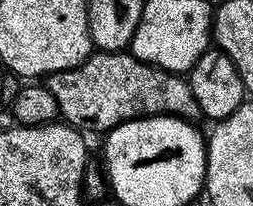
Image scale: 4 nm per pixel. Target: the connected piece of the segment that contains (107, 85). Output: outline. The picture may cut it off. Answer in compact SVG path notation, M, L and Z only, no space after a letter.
M129 51L91 52L76 67L49 74L44 84L56 99L61 120L79 131L91 129L105 135L118 125L140 117L181 117L191 123L202 117L200 103L196 103L196 95L192 95L185 76L149 65L147 61L137 61Z

